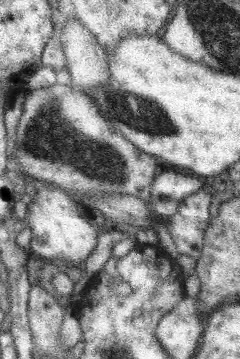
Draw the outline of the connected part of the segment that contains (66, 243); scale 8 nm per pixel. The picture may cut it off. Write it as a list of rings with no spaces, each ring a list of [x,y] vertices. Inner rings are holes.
[[[44,183],[36,189],[35,196],[27,205],[27,222],[32,231],[28,249],[40,257],[63,267],[85,262],[97,248],[99,230],[79,212],[79,202],[69,191],[59,186]]]

